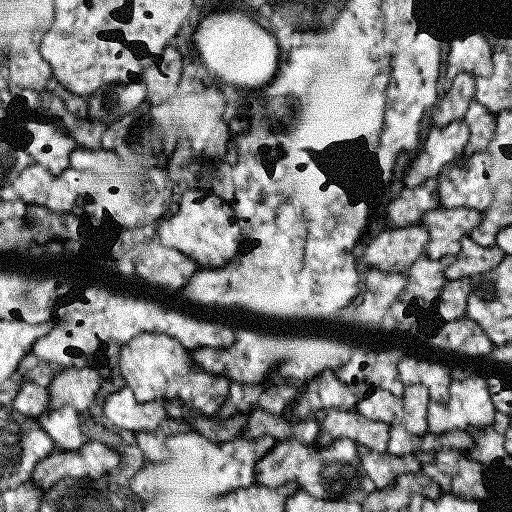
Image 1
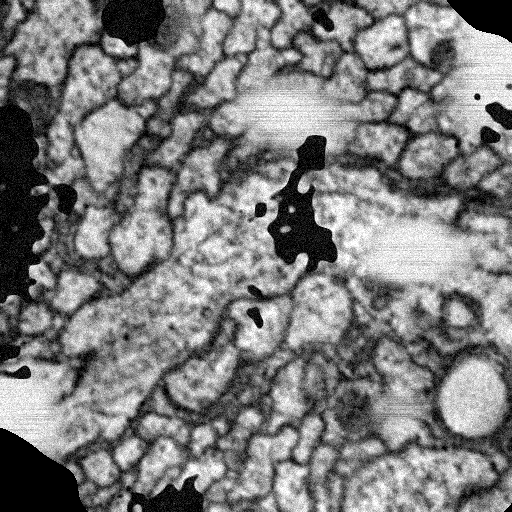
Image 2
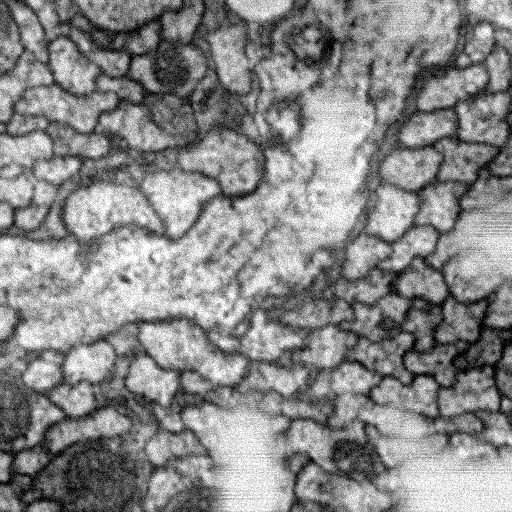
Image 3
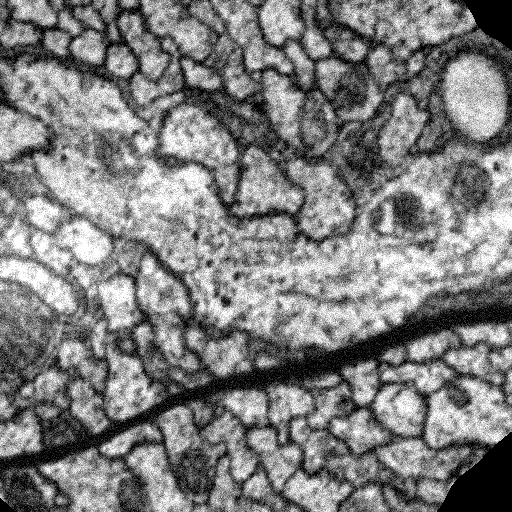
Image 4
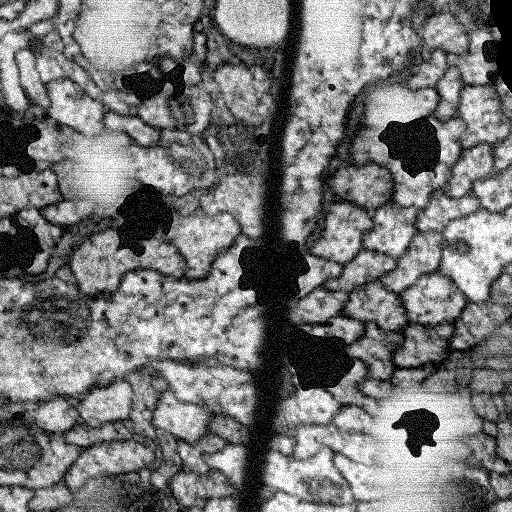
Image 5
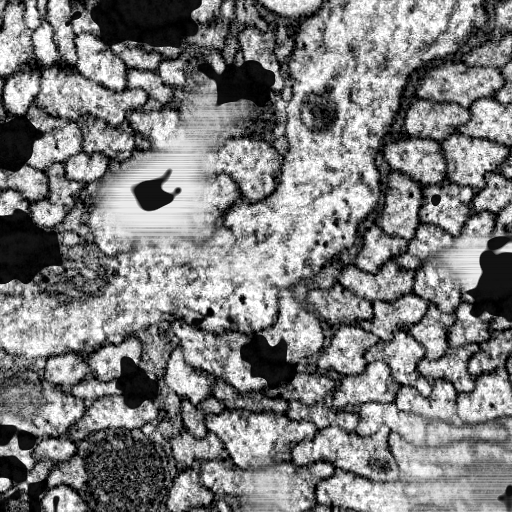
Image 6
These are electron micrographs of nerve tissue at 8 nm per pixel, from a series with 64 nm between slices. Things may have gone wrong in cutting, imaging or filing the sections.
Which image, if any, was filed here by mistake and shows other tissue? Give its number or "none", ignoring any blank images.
none

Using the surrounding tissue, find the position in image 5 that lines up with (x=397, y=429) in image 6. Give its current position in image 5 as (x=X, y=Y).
(x=345, y=452)

